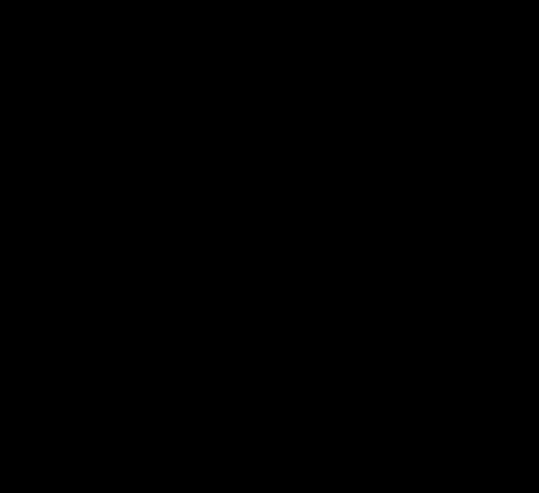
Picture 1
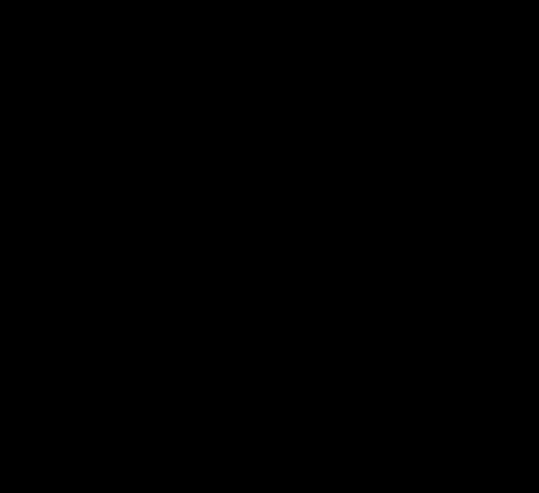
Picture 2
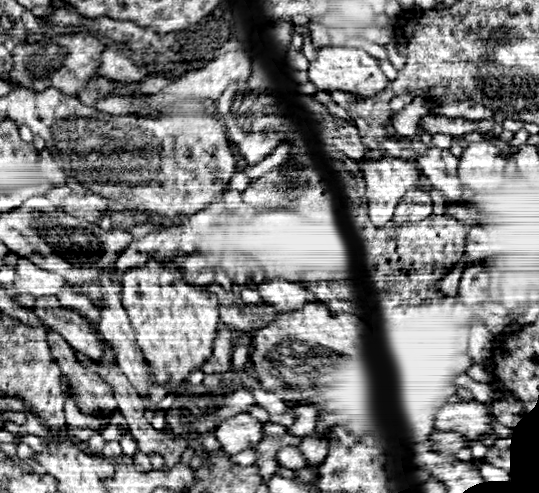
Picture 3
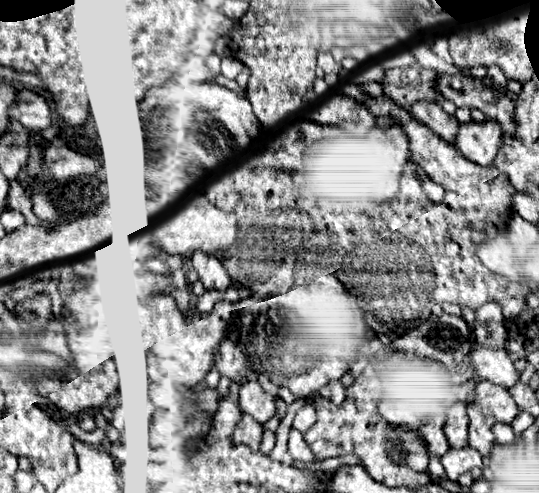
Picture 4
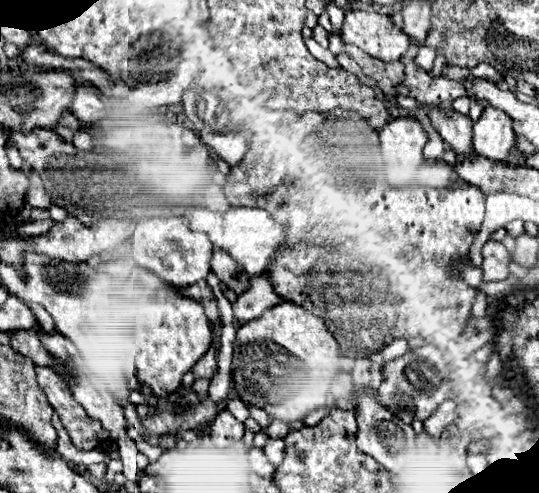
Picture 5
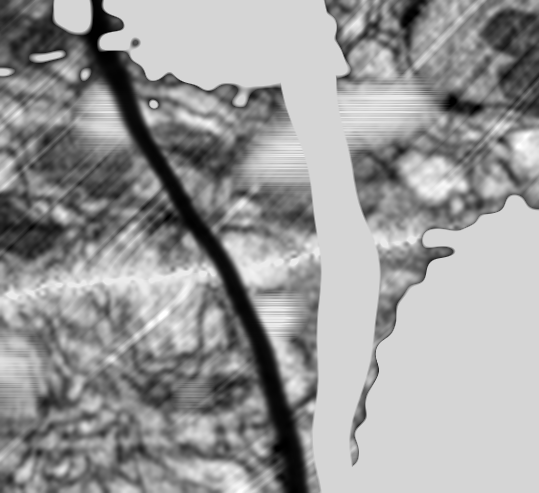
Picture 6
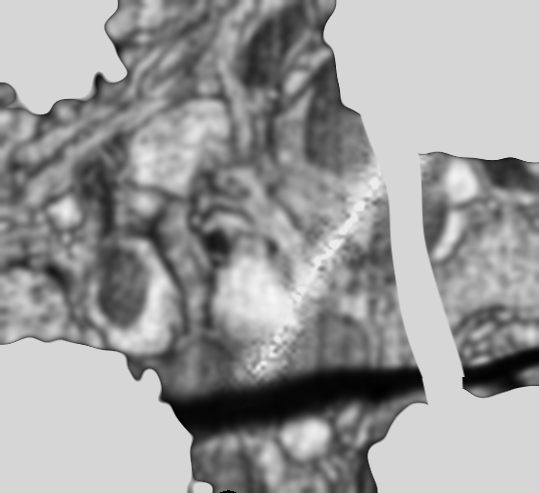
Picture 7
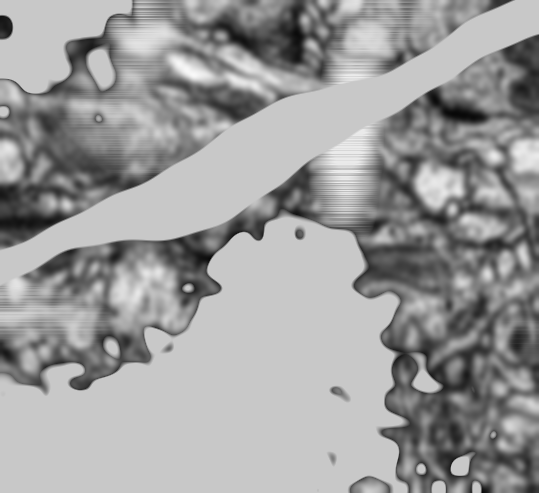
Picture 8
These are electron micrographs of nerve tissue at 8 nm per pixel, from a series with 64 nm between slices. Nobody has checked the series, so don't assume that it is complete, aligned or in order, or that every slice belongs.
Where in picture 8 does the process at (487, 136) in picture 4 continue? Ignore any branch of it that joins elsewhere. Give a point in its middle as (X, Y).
(532, 156)

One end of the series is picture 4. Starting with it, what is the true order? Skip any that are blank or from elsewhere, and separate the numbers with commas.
4, 5, 3, 7, 6, 8

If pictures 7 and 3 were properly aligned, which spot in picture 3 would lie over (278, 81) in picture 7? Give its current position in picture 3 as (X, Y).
(92, 222)

